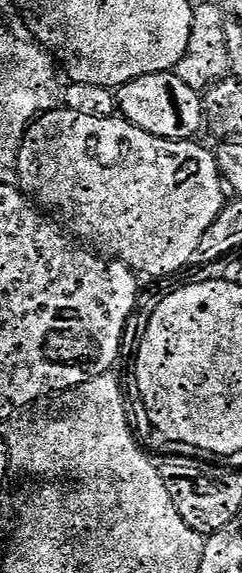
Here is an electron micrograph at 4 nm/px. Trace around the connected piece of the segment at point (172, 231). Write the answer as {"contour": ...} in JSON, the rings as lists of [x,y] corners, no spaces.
{"contour":[[[63,106],[58,110],[45,112],[34,123],[31,123],[24,134],[23,143],[17,148],[19,154],[19,181],[18,187],[44,213],[50,214],[72,237],[78,238],[84,245],[90,246],[96,253],[102,254],[112,260],[120,260],[122,264],[131,267],[136,274],[147,276],[171,276],[179,272],[190,260],[196,259],[201,238],[205,238],[205,230],[213,226],[213,222],[223,212],[225,199],[225,181],[219,170],[219,161],[216,153],[202,148],[195,140],[166,140],[157,138],[118,115],[109,118],[89,118],[89,114],[77,114],[70,108]]]}

